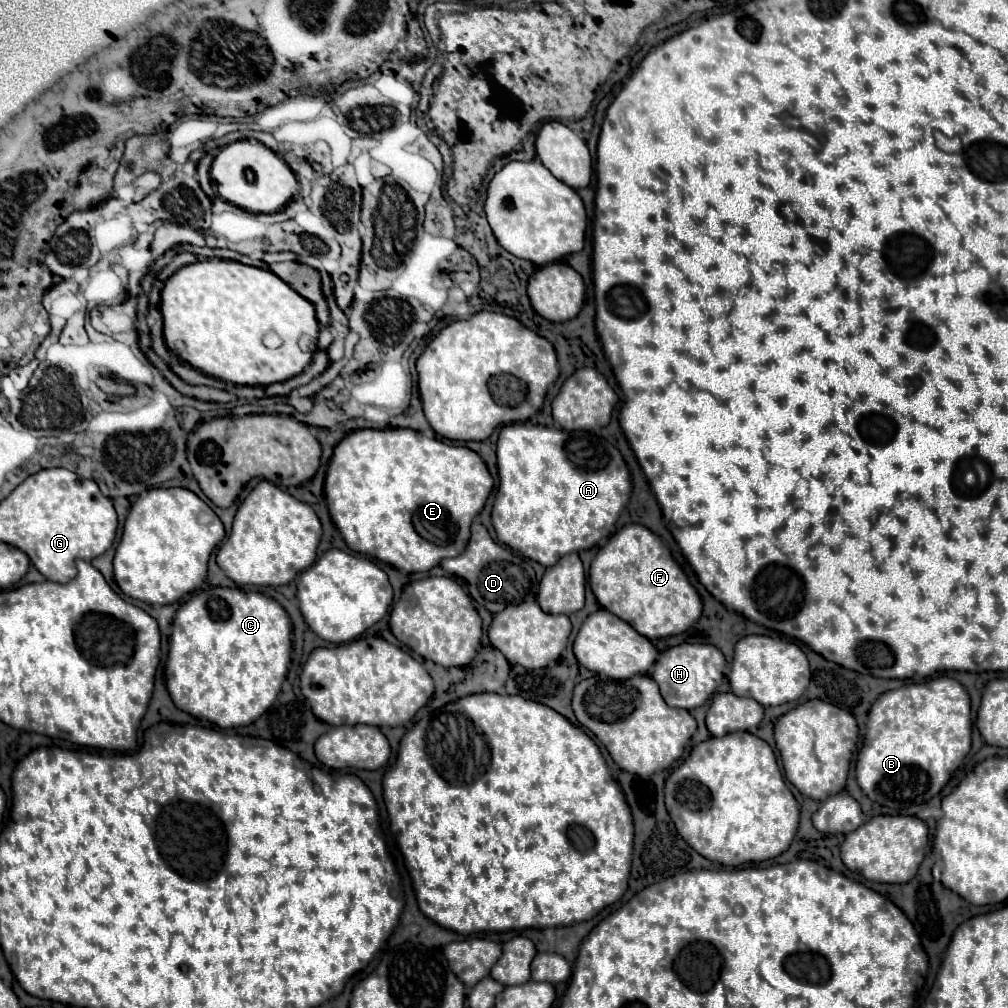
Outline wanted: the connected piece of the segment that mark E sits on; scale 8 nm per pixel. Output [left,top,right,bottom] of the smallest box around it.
[324,428,494,572]

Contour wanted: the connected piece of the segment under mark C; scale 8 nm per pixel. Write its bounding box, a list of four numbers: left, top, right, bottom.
[166,588,292,728]

